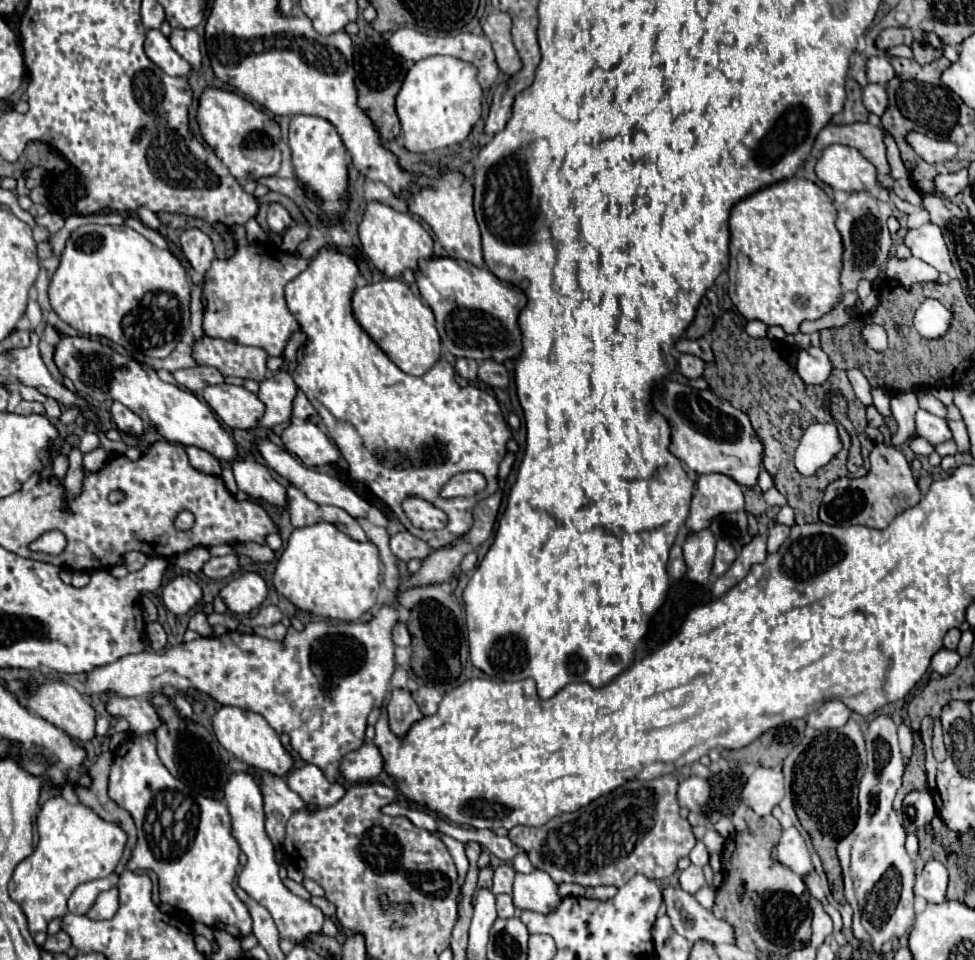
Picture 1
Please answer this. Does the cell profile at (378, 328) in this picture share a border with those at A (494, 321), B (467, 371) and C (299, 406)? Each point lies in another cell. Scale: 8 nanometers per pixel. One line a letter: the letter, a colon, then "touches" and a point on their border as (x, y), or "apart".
A: touches (434, 318)
B: apart
C: apart

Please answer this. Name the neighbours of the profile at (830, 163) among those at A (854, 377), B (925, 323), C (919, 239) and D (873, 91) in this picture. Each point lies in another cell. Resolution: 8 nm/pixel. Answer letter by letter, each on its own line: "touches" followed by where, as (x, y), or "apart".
A: apart
B: apart
C: apart
D: apart

